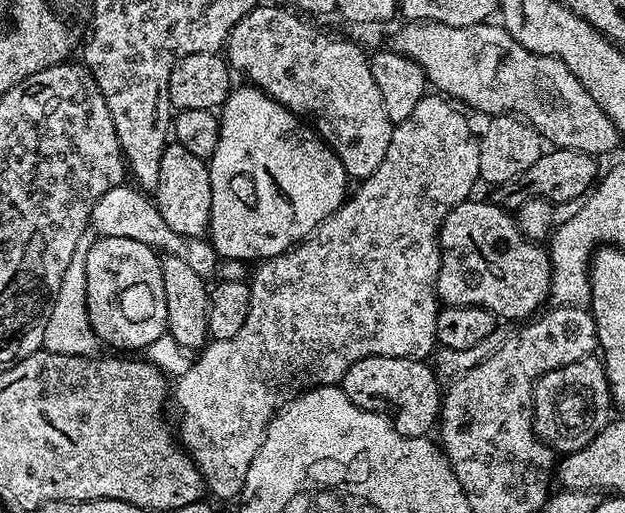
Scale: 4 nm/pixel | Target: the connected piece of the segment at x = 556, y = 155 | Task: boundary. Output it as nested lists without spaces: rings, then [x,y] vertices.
[[[554,147],[543,150],[542,156],[538,158],[536,165],[532,165],[532,169],[528,169],[512,181],[497,184],[493,188],[493,202],[499,207],[505,207],[511,213],[517,212],[518,207],[529,199],[548,199],[555,205],[570,202],[573,204],[581,200],[595,186],[600,175],[598,163],[599,160],[595,156],[576,149]]]

